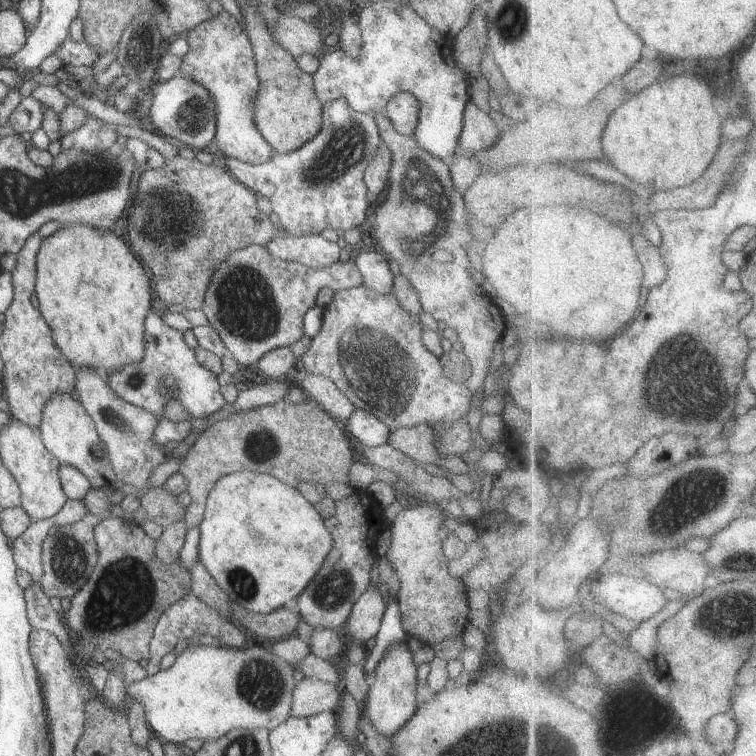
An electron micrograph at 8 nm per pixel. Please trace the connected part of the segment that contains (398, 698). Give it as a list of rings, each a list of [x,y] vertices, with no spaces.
[[[407,641],[392,643],[372,673],[372,683],[367,694],[364,712],[369,721],[377,728],[377,732],[388,738],[400,727],[403,727],[414,716],[418,708],[416,703],[416,687],[418,686],[416,669],[418,664],[414,663],[412,656]]]

